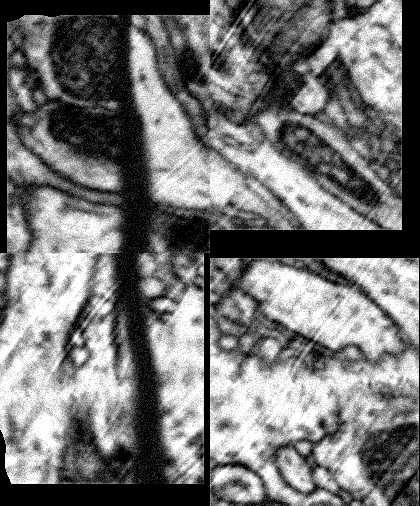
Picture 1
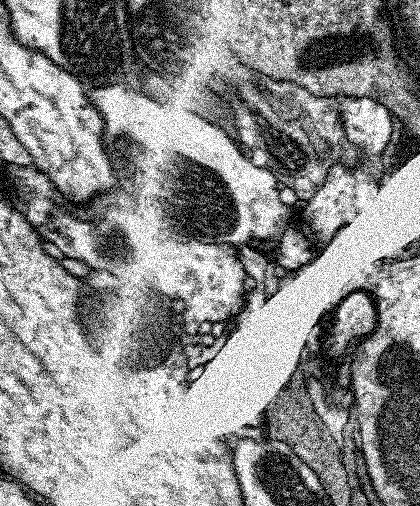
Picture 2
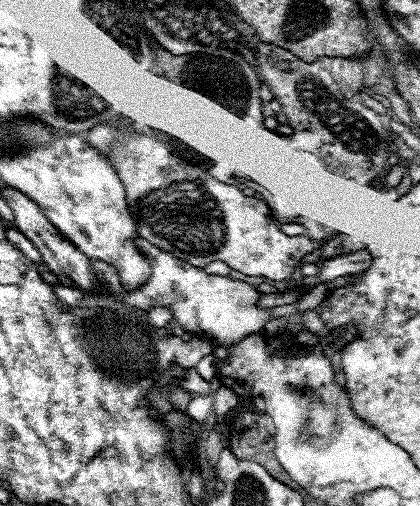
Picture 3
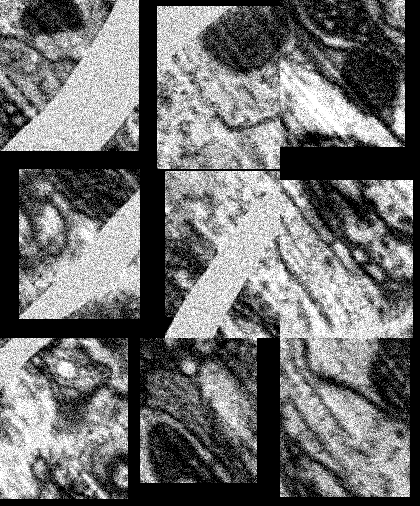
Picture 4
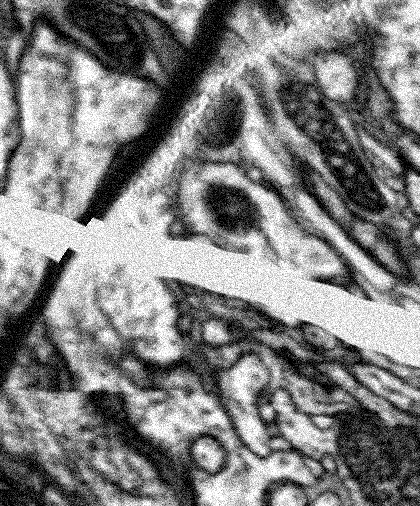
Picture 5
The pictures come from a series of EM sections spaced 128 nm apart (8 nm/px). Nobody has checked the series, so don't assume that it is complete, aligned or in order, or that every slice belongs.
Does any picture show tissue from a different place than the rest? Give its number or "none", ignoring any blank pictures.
none

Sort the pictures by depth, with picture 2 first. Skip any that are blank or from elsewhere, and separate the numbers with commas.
2, 4, 3, 5, 1

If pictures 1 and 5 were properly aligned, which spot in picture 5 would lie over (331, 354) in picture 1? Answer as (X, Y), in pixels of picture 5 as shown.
(291, 334)

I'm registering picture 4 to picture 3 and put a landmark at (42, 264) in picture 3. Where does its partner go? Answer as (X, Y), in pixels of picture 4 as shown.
(355, 251)

